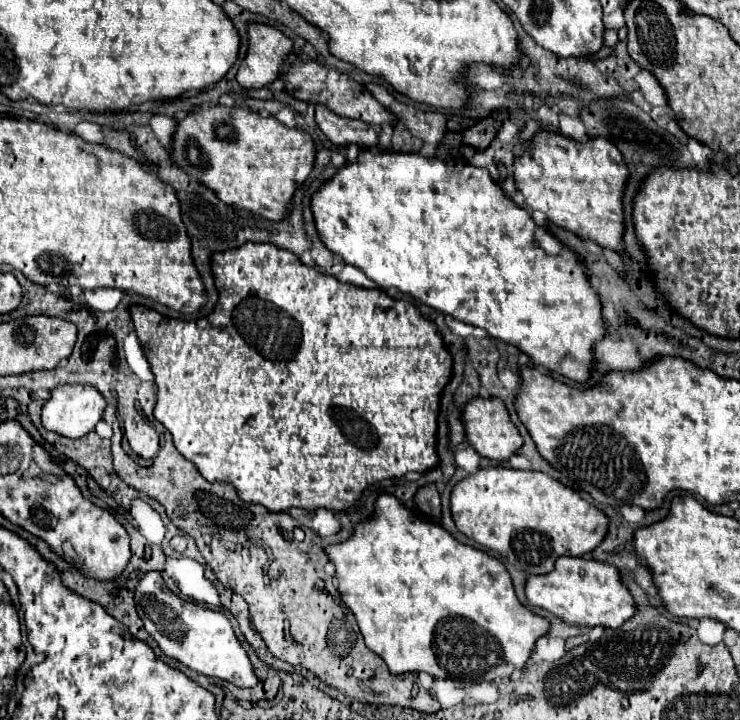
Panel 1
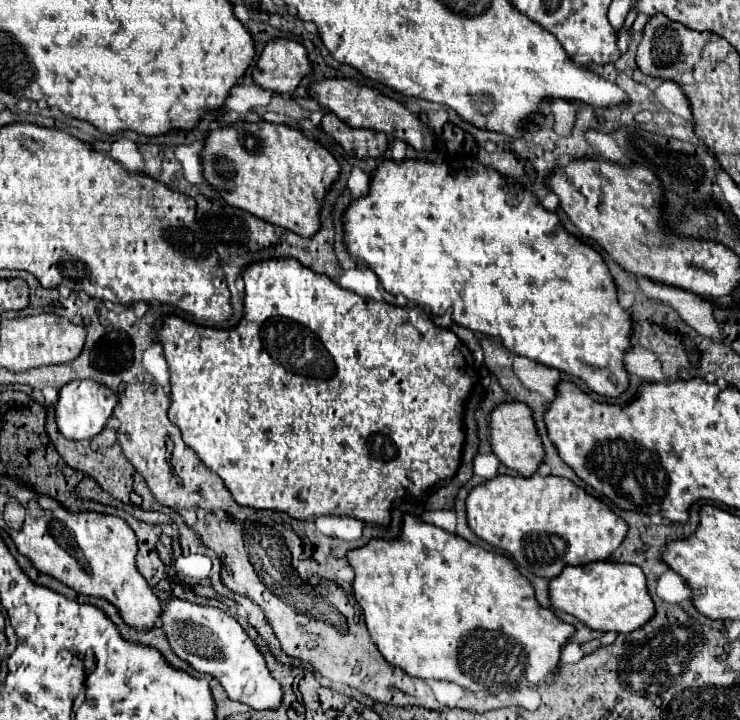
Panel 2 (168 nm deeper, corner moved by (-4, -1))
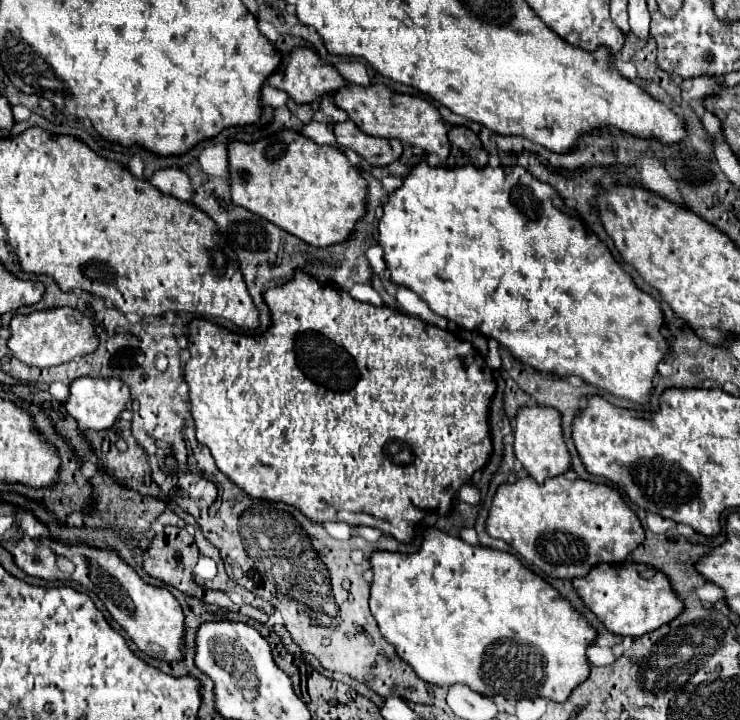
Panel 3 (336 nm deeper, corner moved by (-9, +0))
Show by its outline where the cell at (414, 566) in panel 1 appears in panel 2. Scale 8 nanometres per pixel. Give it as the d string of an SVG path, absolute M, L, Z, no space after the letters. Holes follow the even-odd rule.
M403 515L403 523L401 523L401 533L399 537L387 541L387 539L371 539L367 545L359 547L359 549L351 549L347 553L347 561L355 571L355 579L353 579L353 595L355 601L359 603L359 607L363 609L365 615L365 623L367 629L379 649L379 653L393 665L399 667L401 671L405 671L411 677L419 677L419 679L439 679L439 681L453 681L457 685L461 685L463 689L469 689L473 693L481 693L485 691L485 695L497 695L499 691L515 691L515 689L525 689L525 687L533 687L539 685L541 681L547 679L547 675L551 675L557 665L559 665L559 649L561 645L573 635L575 627L569 623L563 623L559 617L555 617L549 609L543 609L533 595L533 587L531 583L515 569L515 565L499 553L491 553L485 551L481 547L471 545L469 541L465 541L463 537L449 533L437 525L425 523L419 517L413 515Z

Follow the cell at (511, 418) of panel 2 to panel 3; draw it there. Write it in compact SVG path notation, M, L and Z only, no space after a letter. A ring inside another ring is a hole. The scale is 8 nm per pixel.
M524 406L518 410L514 426L514 452L536 482L566 474L570 470L570 452L564 444L560 412L550 406Z

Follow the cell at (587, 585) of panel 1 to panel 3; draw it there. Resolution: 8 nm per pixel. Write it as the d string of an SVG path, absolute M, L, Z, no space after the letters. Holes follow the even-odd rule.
M600 564L586 576L572 580L572 584L586 606L606 624L610 632L618 636L640 638L648 632L658 630L662 624L672 622L684 610L684 602L672 590L668 576L646 564Z

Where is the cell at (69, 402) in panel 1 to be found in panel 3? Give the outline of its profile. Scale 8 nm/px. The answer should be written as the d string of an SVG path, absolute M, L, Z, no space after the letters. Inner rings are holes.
M76 378L70 384L70 396L66 402L66 410L72 418L76 418L82 430L108 430L126 408L130 400L130 388L120 378Z

